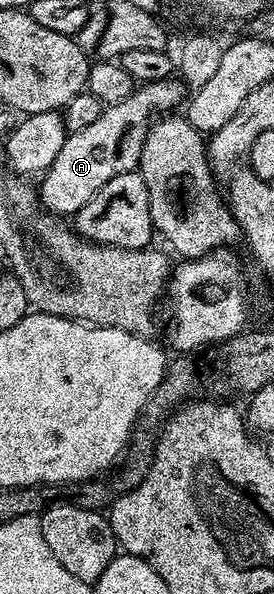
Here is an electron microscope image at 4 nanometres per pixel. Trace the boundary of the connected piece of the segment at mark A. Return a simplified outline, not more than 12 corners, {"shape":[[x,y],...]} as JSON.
{"shape":[[178,79],[139,84],[69,134],[36,189],[73,215],[108,179],[135,172],[156,115]]}

